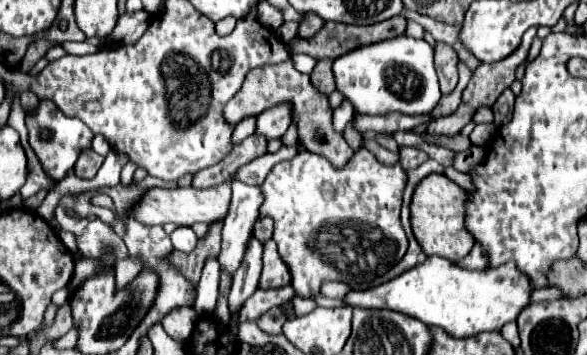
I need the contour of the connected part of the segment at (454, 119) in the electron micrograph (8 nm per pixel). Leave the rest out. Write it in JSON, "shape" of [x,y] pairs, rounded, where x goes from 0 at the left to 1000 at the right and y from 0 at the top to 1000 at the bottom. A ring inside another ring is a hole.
{"shape":[[[905,76],[905,82],[894,87],[884,138],[877,138],[877,149],[871,149],[871,161],[860,161],[857,172],[847,172],[847,177],[836,177],[836,183],[819,177],[819,183],[806,200],[806,217],[802,217],[799,239],[792,245],[792,256],[789,256],[789,285],[785,285],[782,307],[779,307],[772,324],[748,330],[748,335],[734,341],[731,358],[727,358],[727,369],[738,375],[738,380],[748,380],[748,375],[758,375],[758,380],[779,380],[779,375],[785,369],[785,358],[796,352],[796,346],[802,341],[802,324],[806,324],[806,313],[809,313],[816,296],[836,301],[836,296],[843,290],[843,279],[853,268],[853,256],[864,251],[864,245],[874,234],[874,223],[877,223],[877,194],[894,172],[898,149],[901,149],[901,132],[905,132],[905,115],[908,115],[908,104],[915,99],[915,82],[918,82],[918,76]]]}

